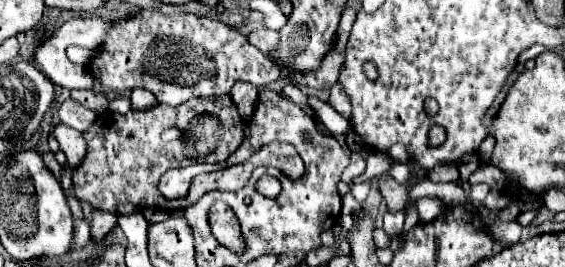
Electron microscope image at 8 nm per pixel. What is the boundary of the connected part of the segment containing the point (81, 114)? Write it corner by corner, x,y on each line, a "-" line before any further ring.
69,98
69,100
65,100
65,102
61,104
61,108
59,108
59,118
61,118
61,122
65,122
67,126
71,126
71,128
75,128
75,130
79,130
79,132
85,132
85,130
93,124
95,112
91,112
91,110
79,106
79,104
75,104
75,102

